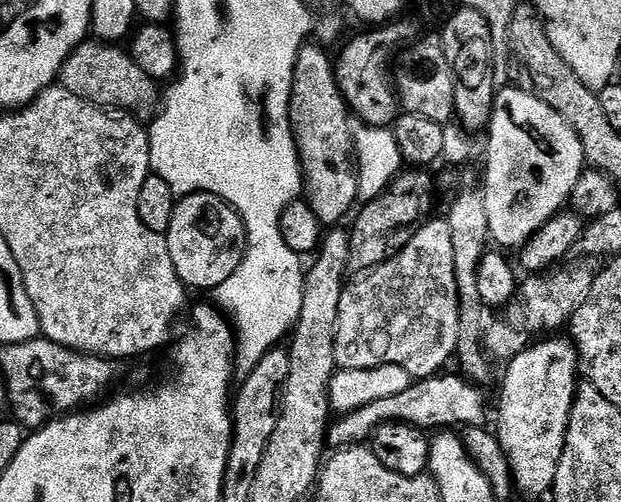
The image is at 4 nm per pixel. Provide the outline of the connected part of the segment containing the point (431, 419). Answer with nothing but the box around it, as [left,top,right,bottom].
[328,375,492,449]

